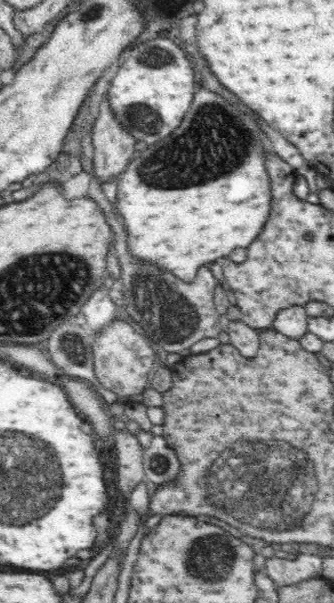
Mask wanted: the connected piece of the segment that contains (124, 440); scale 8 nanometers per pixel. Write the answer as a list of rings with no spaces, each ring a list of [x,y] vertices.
[[[126,428],[116,430],[113,437],[116,440],[117,459],[119,459],[119,489],[129,503],[131,494],[137,486],[147,482],[144,474],[144,448],[139,443],[137,435]]]

